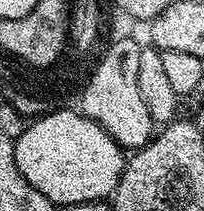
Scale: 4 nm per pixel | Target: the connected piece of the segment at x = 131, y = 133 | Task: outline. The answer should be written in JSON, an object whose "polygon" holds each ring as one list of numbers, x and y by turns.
{"polygon":[[114,41,104,48,97,67,81,90,81,100,85,103,82,114,96,121,124,150,134,151,151,142,157,126,151,120,141,99,141,91,137,88,137,66,141,60,140,42]]}

